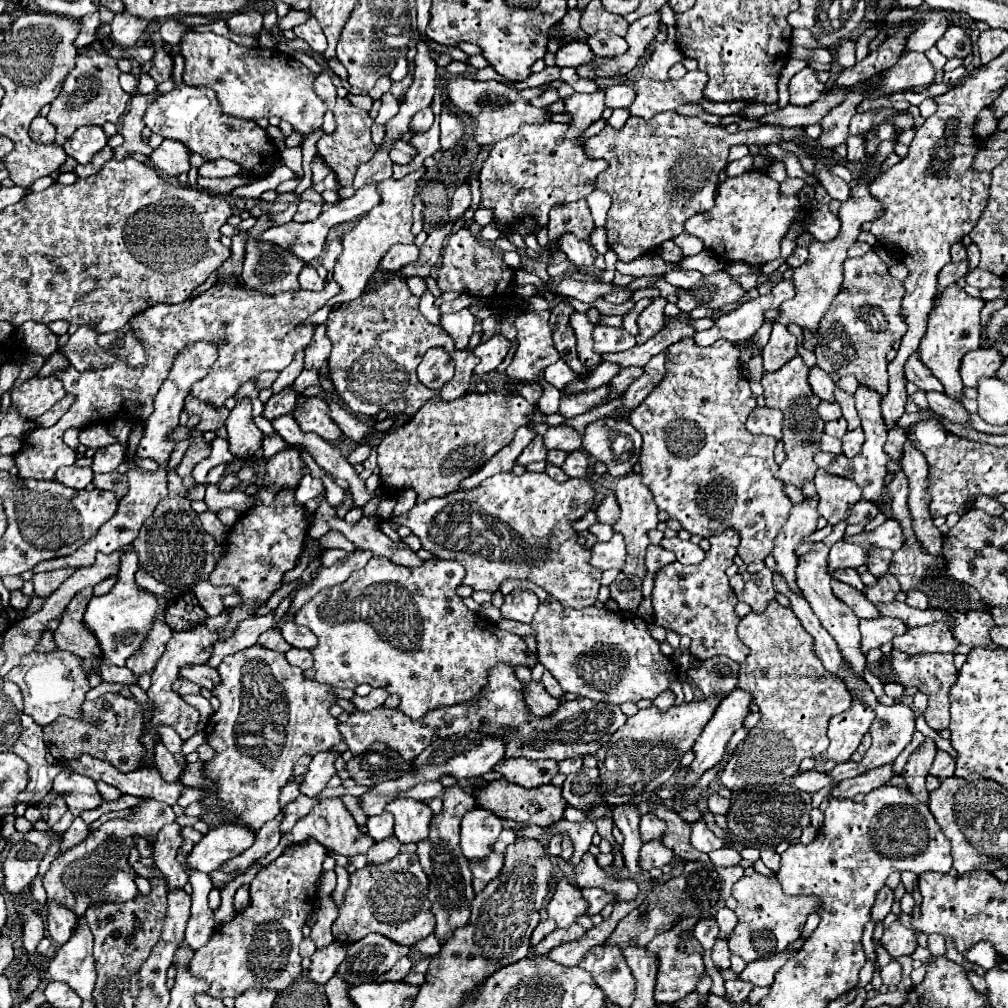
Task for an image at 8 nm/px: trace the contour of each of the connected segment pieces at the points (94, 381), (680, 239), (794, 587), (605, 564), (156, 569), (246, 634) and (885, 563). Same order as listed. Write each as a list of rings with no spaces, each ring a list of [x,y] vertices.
[[[232,276],[228,280],[220,280],[218,284],[214,284],[204,294],[200,294],[192,300],[186,300],[186,302],[180,302],[180,304],[166,304],[166,302],[162,304],[160,302],[154,308],[144,310],[140,316],[130,320],[124,330],[132,328],[136,332],[136,336],[140,340],[144,340],[144,346],[148,346],[148,364],[144,368],[128,368],[124,364],[124,360],[116,360],[106,370],[78,372],[76,368],[68,366],[63,371],[56,372],[55,376],[62,381],[66,392],[76,396],[76,402],[64,414],[64,418],[60,418],[52,428],[36,428],[30,434],[26,434],[20,452],[14,456],[18,476],[20,478],[36,478],[36,480],[54,480],[54,474],[60,466],[72,466],[76,462],[76,452],[72,448],[66,448],[66,444],[62,442],[62,434],[68,428],[88,428],[92,424],[106,424],[108,426],[110,422],[124,420],[124,418],[130,420],[130,422],[144,424],[150,418],[150,414],[154,412],[154,396],[158,394],[162,382],[168,378],[174,360],[178,358],[178,354],[182,350],[186,350],[194,342],[214,342],[218,346],[218,360],[208,370],[208,374],[192,386],[190,394],[196,396],[196,398],[202,398],[206,402],[212,402],[216,406],[224,406],[226,398],[234,396],[236,390],[240,388],[240,384],[244,384],[246,380],[254,378],[256,374],[260,374],[264,370],[274,370],[274,372],[284,370],[292,362],[294,354],[298,350],[304,350],[312,340],[312,328],[314,326],[302,326],[300,328],[296,324],[300,324],[300,320],[304,320],[312,312],[316,312],[316,308],[324,306],[338,292],[340,292],[340,286],[334,280],[330,280],[330,282],[326,282],[324,290],[320,290],[320,292],[298,290],[298,292],[282,292],[282,294],[272,294],[270,296],[270,294],[258,292],[254,288],[246,288],[240,278]]]
[[[686,232],[680,234],[680,236],[676,236],[674,244],[684,252],[684,256],[694,256],[694,254],[698,254],[698,252],[704,250],[704,246],[700,244],[700,240],[696,240],[694,236],[690,236]]]
[[[818,498],[814,500],[804,500],[804,504],[800,506],[792,506],[790,518],[786,520],[784,528],[780,530],[780,534],[774,540],[774,572],[778,572],[786,584],[790,586],[790,590],[798,596],[802,596],[798,584],[796,584],[796,568],[800,558],[796,556],[796,548],[802,544],[804,538],[808,538],[818,524],[818,512],[816,512],[816,504]]]
[[[614,534],[612,540],[608,542],[596,542],[592,546],[592,558],[590,564],[600,568],[600,570],[622,570],[626,562],[626,548],[624,548],[624,538],[620,534]]]
[[[170,470],[168,474],[168,496],[154,508],[154,514],[142,524],[138,538],[134,540],[134,550],[138,552],[140,570],[148,572],[158,582],[164,582],[178,590],[194,590],[196,584],[208,580],[216,566],[212,550],[216,542],[208,532],[204,532],[198,514],[192,510],[192,500],[188,498],[190,488],[182,484],[182,478]]]
[[[276,610],[268,612],[266,616],[254,616],[254,618],[246,618],[238,624],[238,628],[232,632],[232,636],[228,636],[226,640],[218,640],[216,644],[212,644],[212,656],[206,662],[210,668],[218,668],[222,658],[228,654],[234,654],[238,650],[244,650],[252,644],[256,644],[258,636],[262,632],[266,632],[272,622],[276,620]]]
[[[876,550],[874,554],[868,554],[866,566],[868,566],[868,570],[870,570],[876,578],[880,578],[880,576],[884,576],[884,574],[888,572],[890,562],[892,562],[892,556],[894,556],[892,550]]]

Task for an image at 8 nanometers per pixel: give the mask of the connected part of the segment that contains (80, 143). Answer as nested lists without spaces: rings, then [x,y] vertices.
[[[82,126],[72,138],[66,140],[64,152],[76,158],[80,164],[88,164],[96,152],[100,152],[108,144],[108,136],[102,126]]]

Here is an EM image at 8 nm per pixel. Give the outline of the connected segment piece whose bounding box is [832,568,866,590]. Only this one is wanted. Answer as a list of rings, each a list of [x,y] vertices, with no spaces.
[[[840,568],[840,570],[836,570],[836,574],[832,574],[836,580],[842,580],[842,582],[846,582],[846,584],[852,584],[852,586],[856,586],[856,588],[860,588],[860,590],[864,590],[866,586],[862,584],[862,580],[860,580],[860,574],[856,572],[856,570],[852,570],[852,568]]]

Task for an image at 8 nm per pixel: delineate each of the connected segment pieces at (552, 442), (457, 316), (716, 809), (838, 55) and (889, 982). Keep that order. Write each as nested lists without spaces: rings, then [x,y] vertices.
[[[568,426],[548,428],[548,432],[544,434],[544,446],[574,452],[580,448],[580,434]]]
[[[464,308],[460,312],[454,312],[454,314],[442,314],[440,316],[440,326],[450,334],[456,350],[466,348],[468,338],[474,332],[474,322],[476,322],[476,318],[470,314],[468,308]]]
[[[718,794],[708,796],[708,810],[712,814],[726,814],[728,808],[730,808],[730,800],[726,800],[726,798],[718,796]]]
[[[842,40],[836,48],[834,48],[834,58],[838,62],[840,68],[852,68],[856,64],[856,40]]]
[[[890,960],[890,964],[886,964],[882,970],[880,970],[880,976],[882,976],[882,982],[886,986],[896,986],[900,982],[900,974],[902,974],[902,966],[896,962],[896,960]]]

